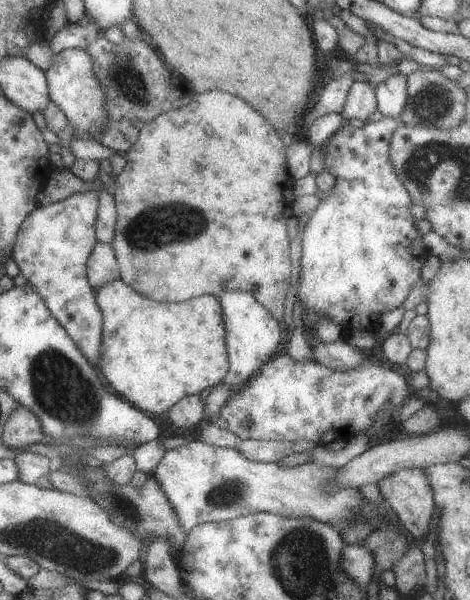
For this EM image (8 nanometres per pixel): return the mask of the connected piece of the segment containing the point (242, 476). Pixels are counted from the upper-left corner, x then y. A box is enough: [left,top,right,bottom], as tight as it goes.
[150,440,364,534]

